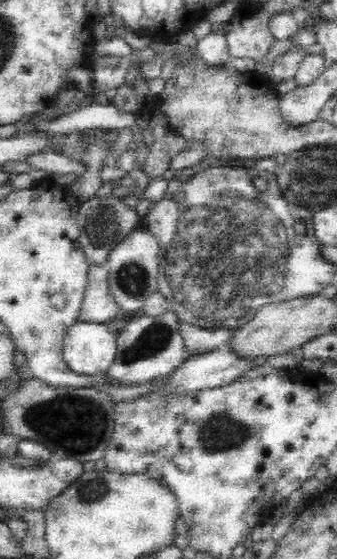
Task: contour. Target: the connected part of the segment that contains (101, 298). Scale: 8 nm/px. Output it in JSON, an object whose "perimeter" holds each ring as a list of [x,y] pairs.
{"perimeter":[[[88,263],[87,285],[83,293],[81,309],[78,313],[78,322],[81,323],[108,323],[119,311],[113,298],[107,290],[107,270],[100,264]]]}

